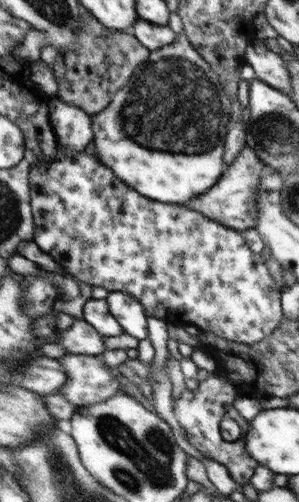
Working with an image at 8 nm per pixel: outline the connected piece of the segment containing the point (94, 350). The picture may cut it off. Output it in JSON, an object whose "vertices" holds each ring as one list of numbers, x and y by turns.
{"vertices":[[74,319,73,325,61,332,54,344,71,354,96,356,105,352,105,337,85,319]]}

